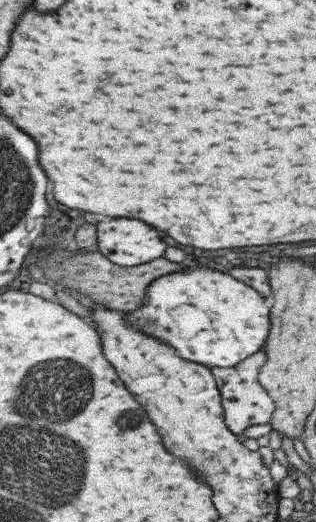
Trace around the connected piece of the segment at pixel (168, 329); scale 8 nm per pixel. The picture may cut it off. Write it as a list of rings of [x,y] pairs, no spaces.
[[[191,266],[183,272],[157,278],[157,282],[149,284],[144,301],[134,311],[123,313],[137,330],[167,342],[181,358],[220,369],[235,366],[257,352],[269,330],[269,308],[265,300],[253,288],[205,266]]]

